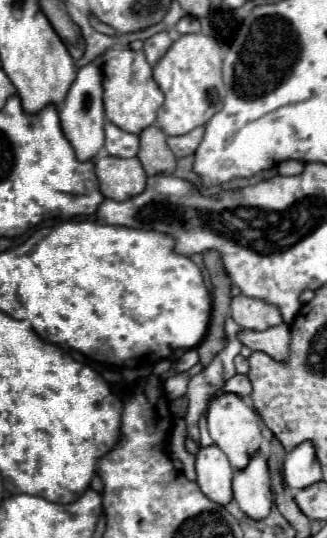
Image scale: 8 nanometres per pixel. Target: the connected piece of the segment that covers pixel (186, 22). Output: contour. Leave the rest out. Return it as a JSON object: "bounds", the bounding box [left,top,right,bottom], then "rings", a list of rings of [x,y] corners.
{"bounds":[175,16,201,34],"rings":[[[185,16],[185,18],[181,18],[181,20],[177,22],[175,30],[177,30],[179,34],[191,34],[191,32],[201,32],[201,24],[199,24],[199,20],[197,20],[197,18],[193,18],[193,16]]]}

